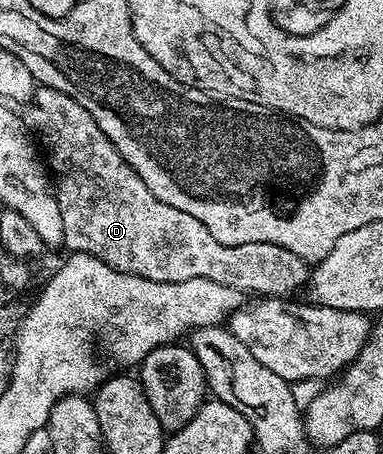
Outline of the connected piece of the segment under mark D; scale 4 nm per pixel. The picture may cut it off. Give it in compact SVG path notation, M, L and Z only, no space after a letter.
M37 87L30 101L30 108L32 108L33 120L31 123L34 125L39 147L46 157L46 164L50 169L51 179L54 181L58 210L62 210L63 247L68 248L69 253L85 252L114 266L119 272L129 272L135 276L150 278L154 282L186 282L190 278L210 278L212 282L222 282L222 286L237 288L245 294L258 292L256 294L262 298L288 298L293 295L292 291L295 288L303 289L307 285L310 279L310 264L309 261L298 258L298 254L290 254L290 250L270 242L246 242L242 246L222 246L222 242L218 242L218 238L214 238L214 234L210 234L210 230L206 230L206 226L202 226L202 222L198 222L198 218L186 214L186 210L174 210L174 206L168 206L166 202L162 202L162 198L156 198L150 192L150 186L146 186L146 182L142 182L142 178L138 178L136 171L122 158L122 154L114 146L114 142L110 142L110 138L106 138L106 134L102 134L102 130L98 130L98 122L94 122L94 118L90 118L90 110L86 110L86 106L74 102L74 98L70 98L70 94L54 88Z

